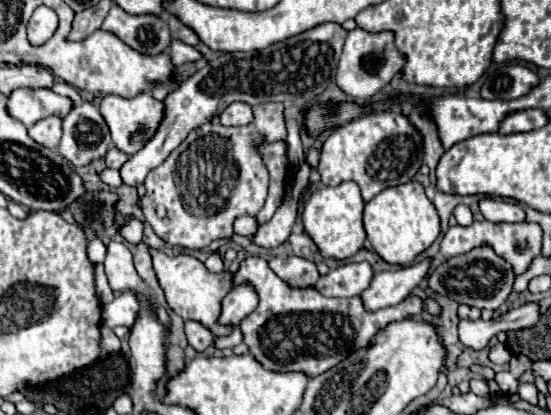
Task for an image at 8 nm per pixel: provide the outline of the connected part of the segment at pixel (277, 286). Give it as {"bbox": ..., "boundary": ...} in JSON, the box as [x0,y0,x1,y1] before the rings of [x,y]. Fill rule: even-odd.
{"bbox":[234,257,422,377],"boundary":[[[248,257],[240,263],[240,269],[234,273],[234,285],[242,285],[244,281],[250,281],[260,297],[260,303],[252,315],[244,317],[240,323],[244,343],[250,347],[250,353],[272,371],[302,371],[316,377],[338,365],[352,351],[366,347],[370,339],[388,323],[412,319],[414,315],[422,313],[422,299],[416,295],[406,297],[394,307],[366,311],[360,295],[336,299],[324,297],[314,287],[290,287],[268,267],[262,257]]]}

